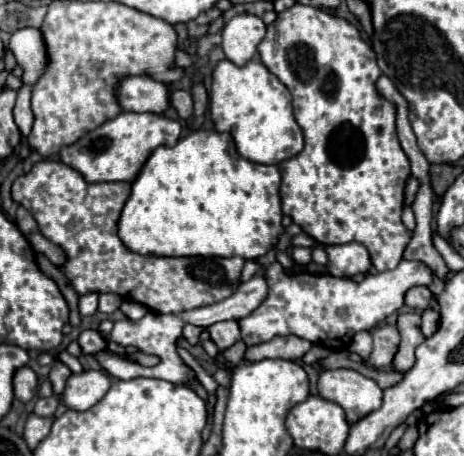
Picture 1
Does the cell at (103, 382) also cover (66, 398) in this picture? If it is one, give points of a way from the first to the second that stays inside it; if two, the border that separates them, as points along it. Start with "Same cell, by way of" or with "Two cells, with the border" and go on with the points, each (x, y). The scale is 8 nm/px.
Same cell, by way of (79, 399)

